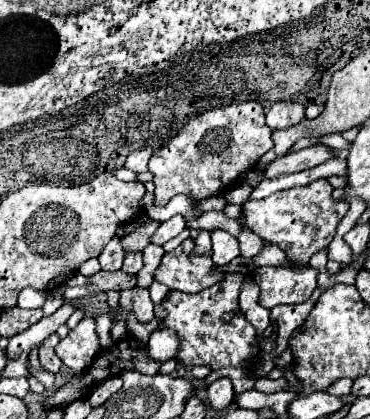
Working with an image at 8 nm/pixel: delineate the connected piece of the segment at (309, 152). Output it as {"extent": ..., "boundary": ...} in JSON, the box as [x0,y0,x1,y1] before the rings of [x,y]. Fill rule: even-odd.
{"extent":[265,142,337,178],"boundary":[[[319,142],[319,144],[309,146],[309,148],[303,148],[299,152],[289,152],[287,156],[277,158],[275,162],[271,162],[265,168],[265,178],[275,178],[275,176],[279,176],[283,172],[287,172],[287,174],[301,172],[301,170],[313,168],[317,164],[323,164],[329,158],[337,158],[333,154],[333,148],[329,148],[329,146],[325,146],[325,144]]]}

